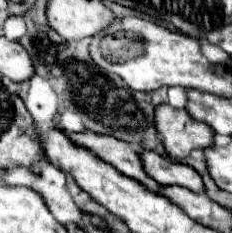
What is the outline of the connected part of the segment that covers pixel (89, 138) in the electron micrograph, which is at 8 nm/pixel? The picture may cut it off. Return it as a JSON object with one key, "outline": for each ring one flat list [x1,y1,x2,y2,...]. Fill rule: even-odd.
{"outline":[[81,131,81,133,67,133,65,135,69,137,71,143,75,143,77,147,83,147,87,151,91,151,93,155,97,155,101,161,113,165,121,175,125,177,131,177,139,183,143,183,147,189,151,191,159,191,161,185,155,183,145,171,143,171,143,165,141,165,141,159,137,155,137,151,129,145,129,143,123,143,115,137,109,137,109,135,99,135,99,133,91,133,91,131]]}

